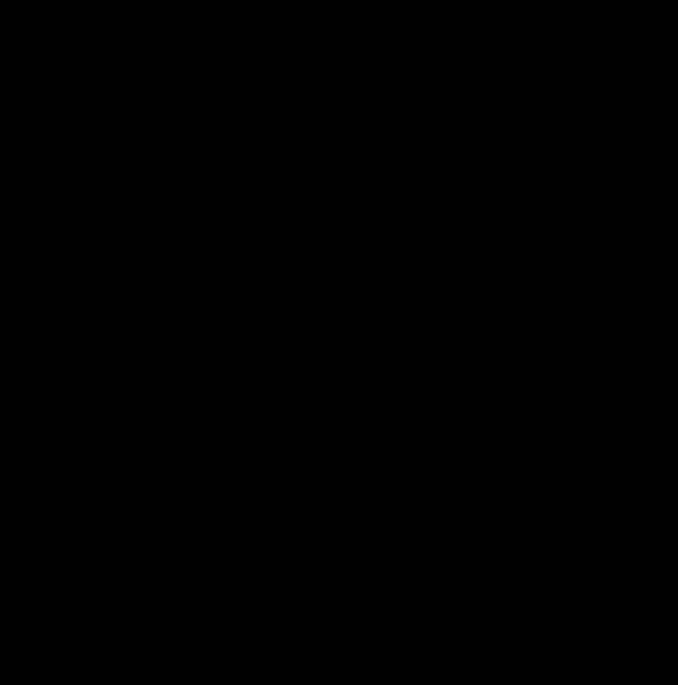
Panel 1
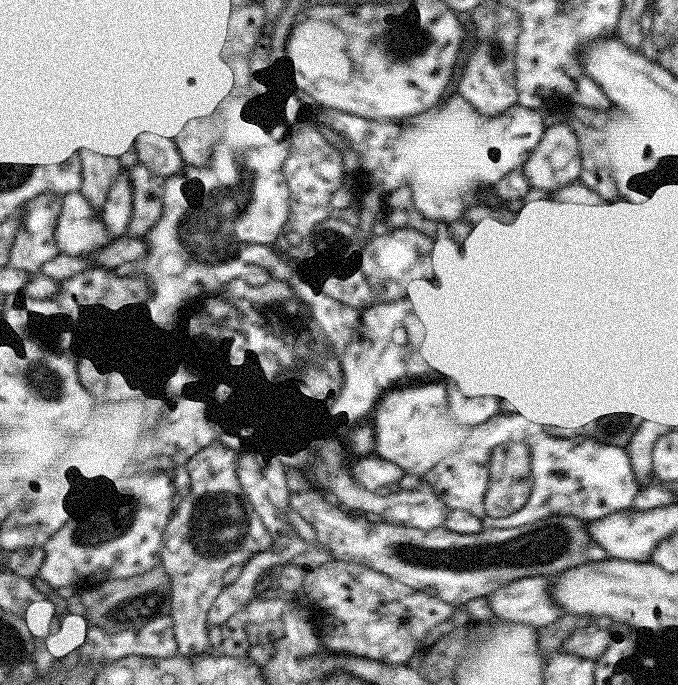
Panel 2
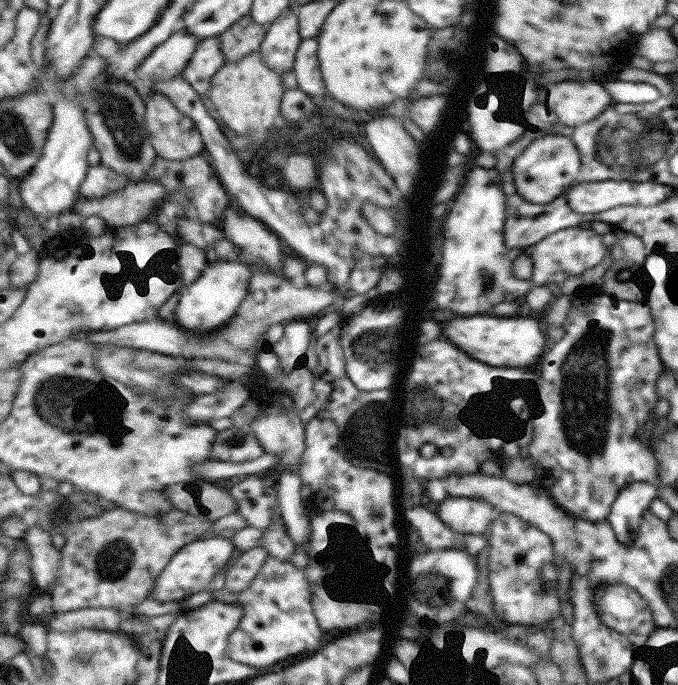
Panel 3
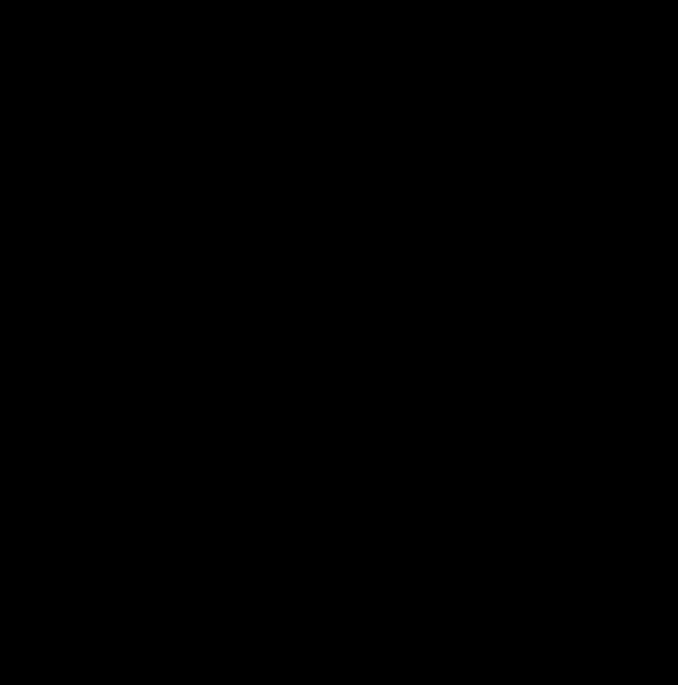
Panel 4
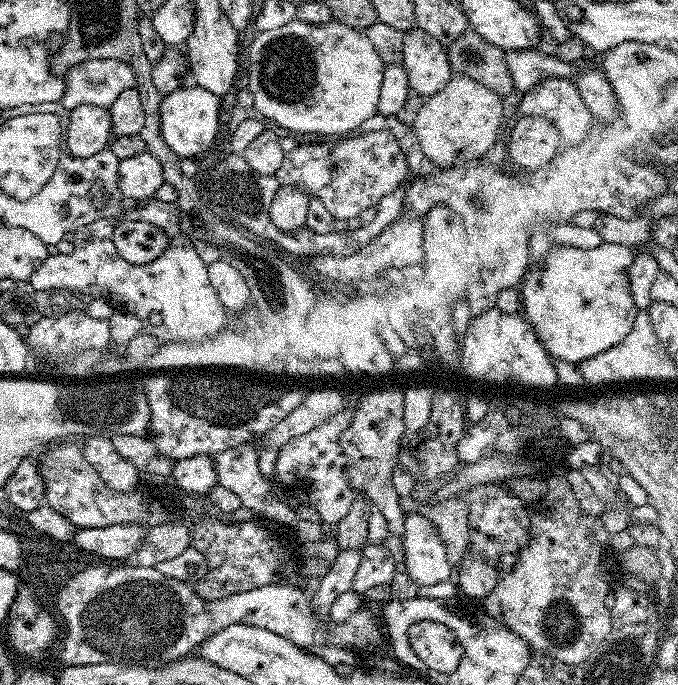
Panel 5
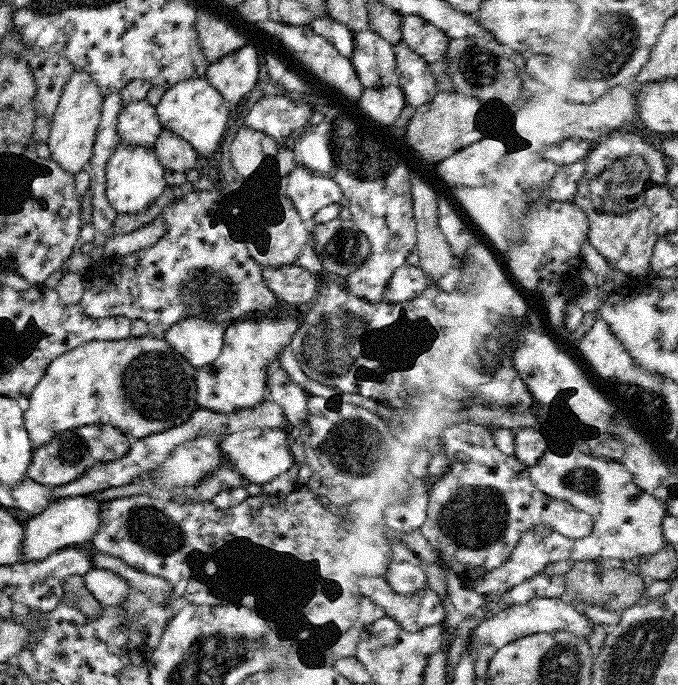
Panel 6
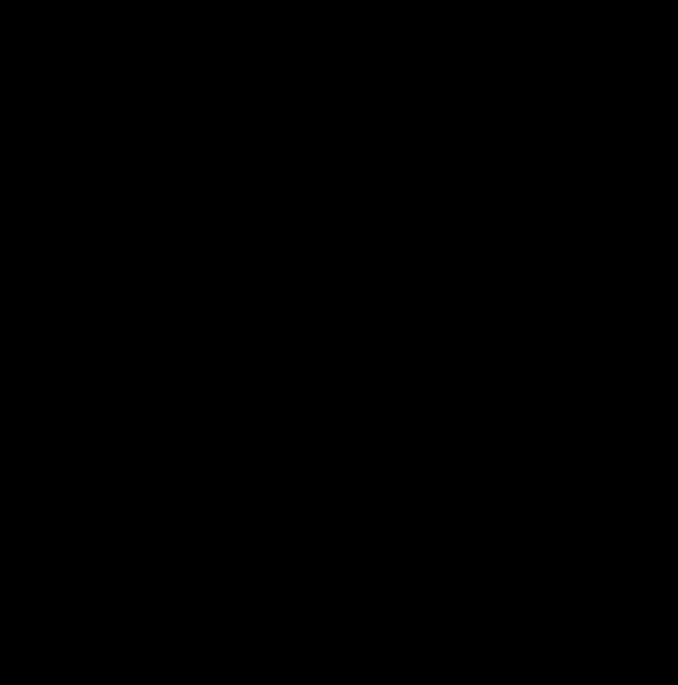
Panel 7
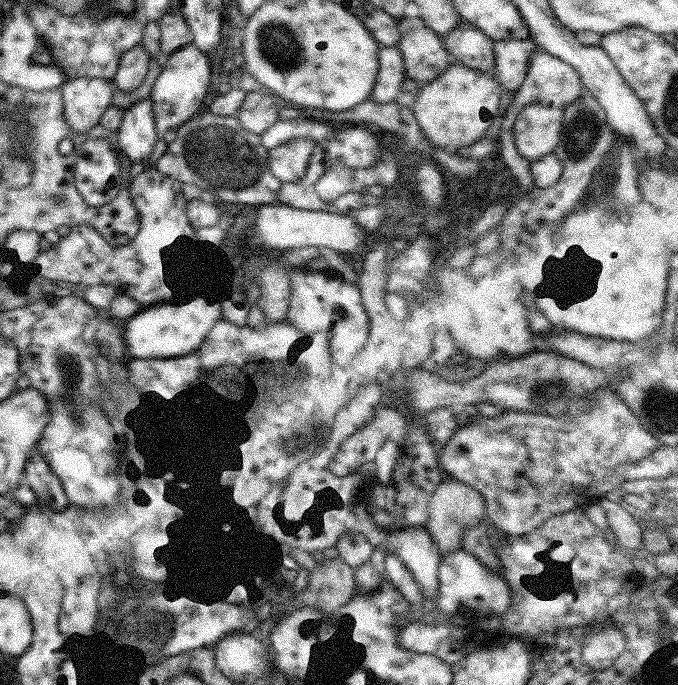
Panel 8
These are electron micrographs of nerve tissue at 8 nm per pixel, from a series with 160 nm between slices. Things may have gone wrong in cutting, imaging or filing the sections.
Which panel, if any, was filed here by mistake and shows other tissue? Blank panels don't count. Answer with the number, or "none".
none

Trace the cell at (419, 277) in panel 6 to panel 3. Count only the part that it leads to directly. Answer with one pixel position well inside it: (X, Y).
(383, 343)

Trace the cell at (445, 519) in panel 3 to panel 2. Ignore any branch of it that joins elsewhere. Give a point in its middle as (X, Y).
(376, 473)

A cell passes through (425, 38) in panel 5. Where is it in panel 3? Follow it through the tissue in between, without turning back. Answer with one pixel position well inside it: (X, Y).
(281, 44)

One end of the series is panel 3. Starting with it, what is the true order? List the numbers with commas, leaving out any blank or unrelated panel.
3, 8, 5, 6, 2

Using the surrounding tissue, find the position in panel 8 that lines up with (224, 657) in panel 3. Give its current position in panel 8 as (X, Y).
(440, 684)

